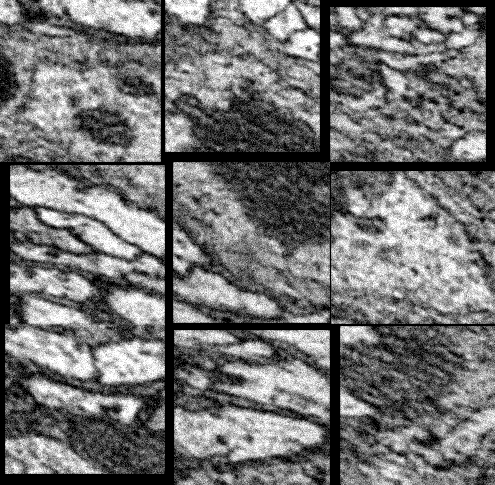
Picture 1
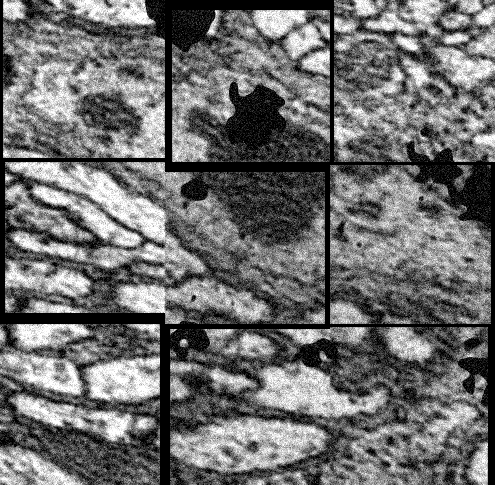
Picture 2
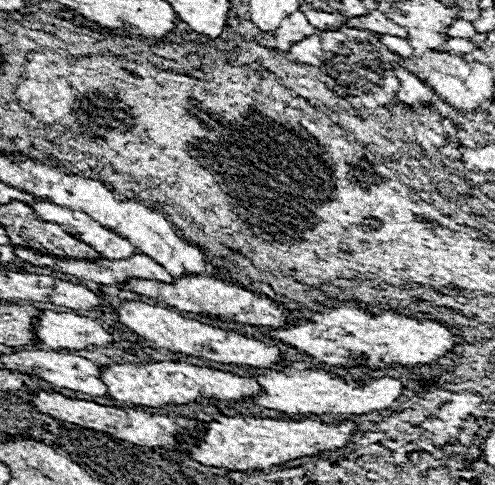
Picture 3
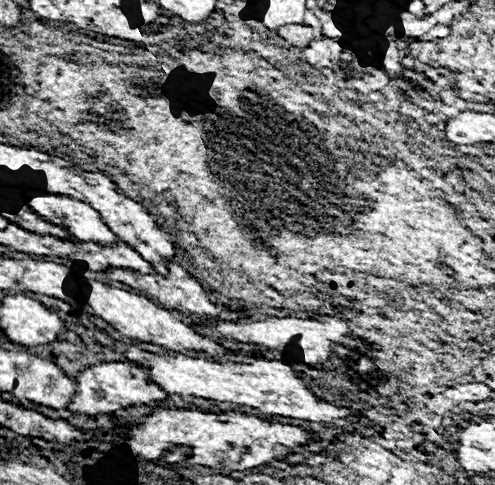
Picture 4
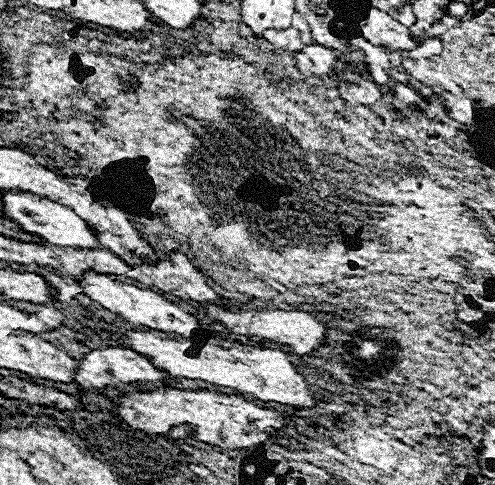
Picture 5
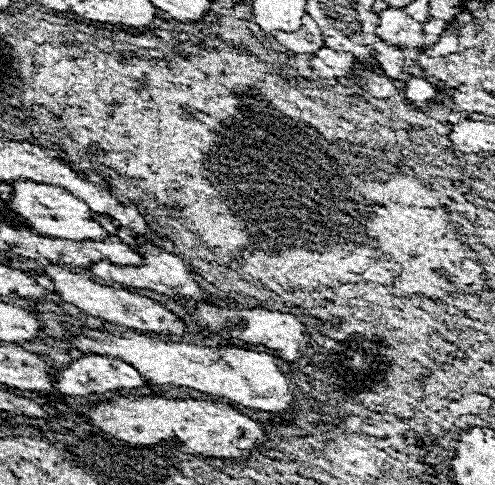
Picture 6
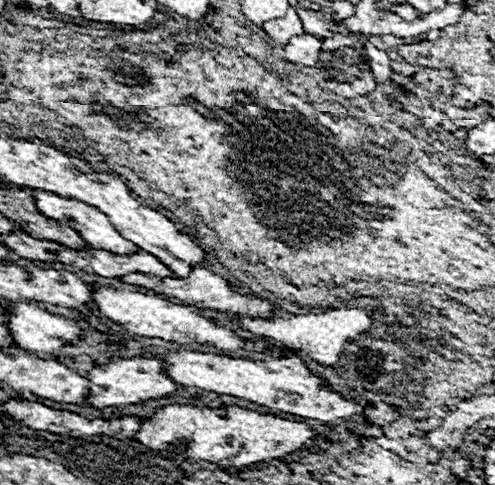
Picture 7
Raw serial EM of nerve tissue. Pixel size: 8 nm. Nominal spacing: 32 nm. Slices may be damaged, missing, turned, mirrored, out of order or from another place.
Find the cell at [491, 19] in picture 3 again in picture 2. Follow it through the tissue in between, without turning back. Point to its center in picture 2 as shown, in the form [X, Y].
[491, 14]

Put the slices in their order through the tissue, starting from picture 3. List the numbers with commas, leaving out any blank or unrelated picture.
3, 2, 1, 7, 4, 5, 6

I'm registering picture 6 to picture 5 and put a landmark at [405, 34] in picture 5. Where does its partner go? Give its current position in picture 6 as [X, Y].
[421, 32]

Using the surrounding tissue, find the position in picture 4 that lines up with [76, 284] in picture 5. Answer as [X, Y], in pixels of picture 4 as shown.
[93, 277]

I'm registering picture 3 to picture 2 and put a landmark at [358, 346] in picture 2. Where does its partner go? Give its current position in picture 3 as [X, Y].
[363, 348]

